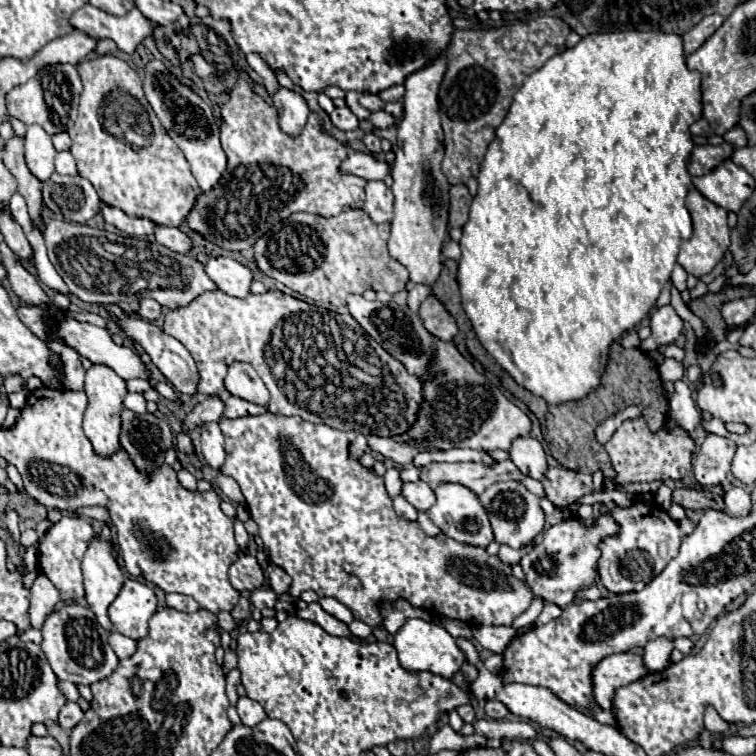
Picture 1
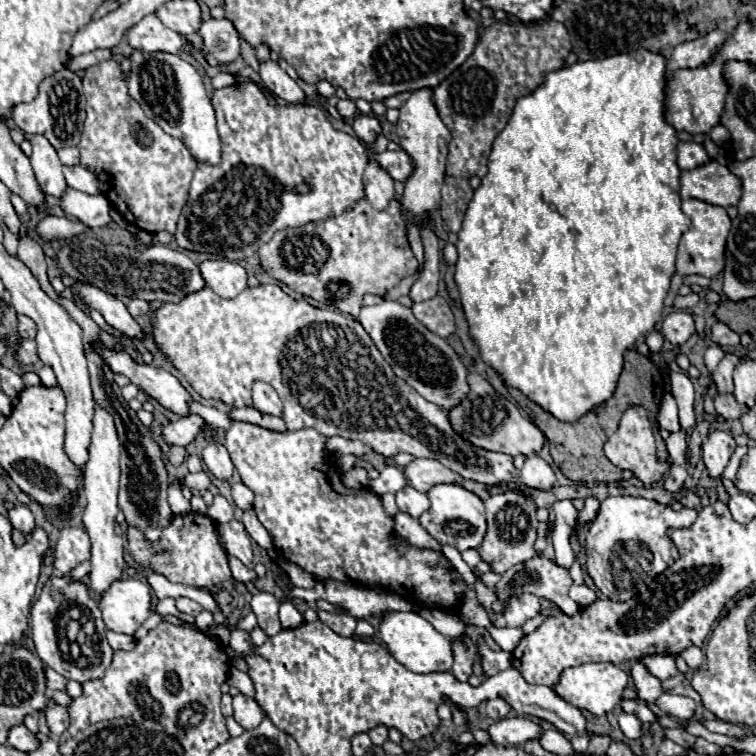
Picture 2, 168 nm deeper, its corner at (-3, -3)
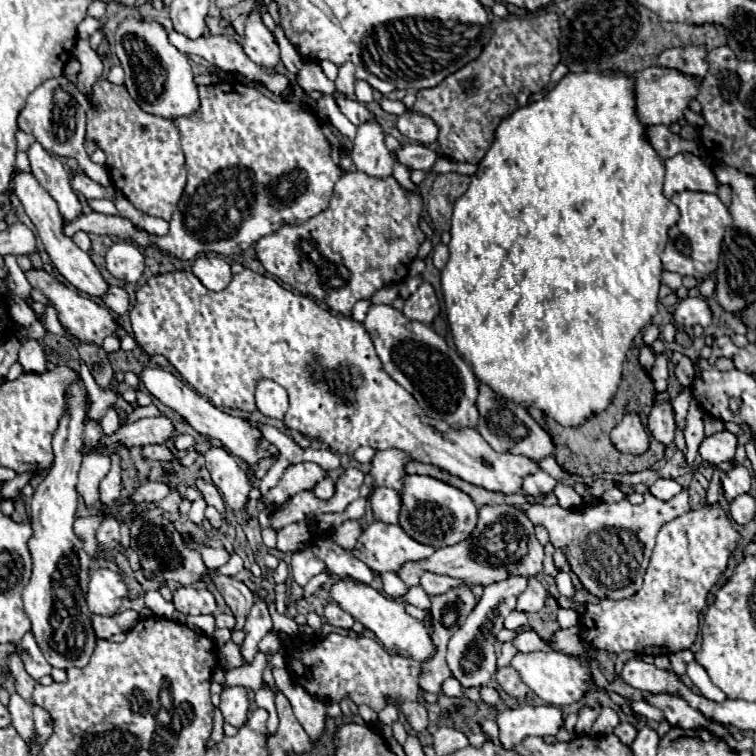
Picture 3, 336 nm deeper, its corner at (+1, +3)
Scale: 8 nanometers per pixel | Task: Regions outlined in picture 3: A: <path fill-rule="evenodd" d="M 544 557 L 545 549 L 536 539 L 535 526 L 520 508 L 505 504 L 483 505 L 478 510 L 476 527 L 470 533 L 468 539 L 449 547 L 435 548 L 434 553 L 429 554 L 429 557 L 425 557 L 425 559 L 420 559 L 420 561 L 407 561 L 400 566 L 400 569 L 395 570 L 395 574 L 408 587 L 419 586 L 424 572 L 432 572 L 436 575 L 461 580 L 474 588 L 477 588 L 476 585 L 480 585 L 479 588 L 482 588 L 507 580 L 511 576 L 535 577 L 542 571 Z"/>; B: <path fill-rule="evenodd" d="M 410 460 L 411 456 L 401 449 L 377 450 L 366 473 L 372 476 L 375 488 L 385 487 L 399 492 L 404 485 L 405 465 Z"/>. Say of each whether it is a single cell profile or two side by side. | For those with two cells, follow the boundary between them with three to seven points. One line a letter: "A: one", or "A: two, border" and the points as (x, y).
A: one
B: one

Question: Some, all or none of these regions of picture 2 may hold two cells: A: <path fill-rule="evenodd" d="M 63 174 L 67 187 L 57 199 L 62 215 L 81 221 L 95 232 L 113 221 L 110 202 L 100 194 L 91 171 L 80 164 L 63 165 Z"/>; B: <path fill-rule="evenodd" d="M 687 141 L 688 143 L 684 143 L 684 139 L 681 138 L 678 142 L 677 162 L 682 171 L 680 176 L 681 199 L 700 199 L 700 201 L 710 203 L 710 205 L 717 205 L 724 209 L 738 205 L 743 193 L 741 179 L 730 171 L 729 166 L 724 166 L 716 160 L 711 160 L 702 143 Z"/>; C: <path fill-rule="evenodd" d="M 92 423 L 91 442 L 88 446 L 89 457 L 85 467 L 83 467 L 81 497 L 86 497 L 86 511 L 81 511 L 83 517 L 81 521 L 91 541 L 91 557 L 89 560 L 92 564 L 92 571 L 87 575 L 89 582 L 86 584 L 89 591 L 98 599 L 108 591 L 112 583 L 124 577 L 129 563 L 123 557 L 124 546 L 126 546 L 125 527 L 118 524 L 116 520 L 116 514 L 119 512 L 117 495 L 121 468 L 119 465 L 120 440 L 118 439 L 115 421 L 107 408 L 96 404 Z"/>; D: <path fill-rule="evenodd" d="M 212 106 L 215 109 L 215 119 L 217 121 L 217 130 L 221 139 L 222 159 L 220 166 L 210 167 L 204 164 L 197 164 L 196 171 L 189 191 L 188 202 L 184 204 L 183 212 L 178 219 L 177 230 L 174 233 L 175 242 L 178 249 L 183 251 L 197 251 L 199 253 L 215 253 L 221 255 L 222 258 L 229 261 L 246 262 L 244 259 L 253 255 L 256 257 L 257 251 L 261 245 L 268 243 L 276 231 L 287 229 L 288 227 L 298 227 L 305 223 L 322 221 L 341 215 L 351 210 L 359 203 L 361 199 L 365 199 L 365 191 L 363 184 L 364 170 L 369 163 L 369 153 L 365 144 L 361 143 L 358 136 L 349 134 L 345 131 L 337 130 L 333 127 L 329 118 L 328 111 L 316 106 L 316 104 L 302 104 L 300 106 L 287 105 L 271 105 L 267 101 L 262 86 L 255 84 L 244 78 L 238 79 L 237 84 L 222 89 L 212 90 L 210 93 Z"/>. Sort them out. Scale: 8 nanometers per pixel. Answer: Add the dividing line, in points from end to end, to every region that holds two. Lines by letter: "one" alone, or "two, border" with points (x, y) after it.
A: two, border (67, 186), (69, 185), (89, 194), (99, 194)
B: two, border (710, 159), (706, 164), (682, 171)
C: one
D: one

